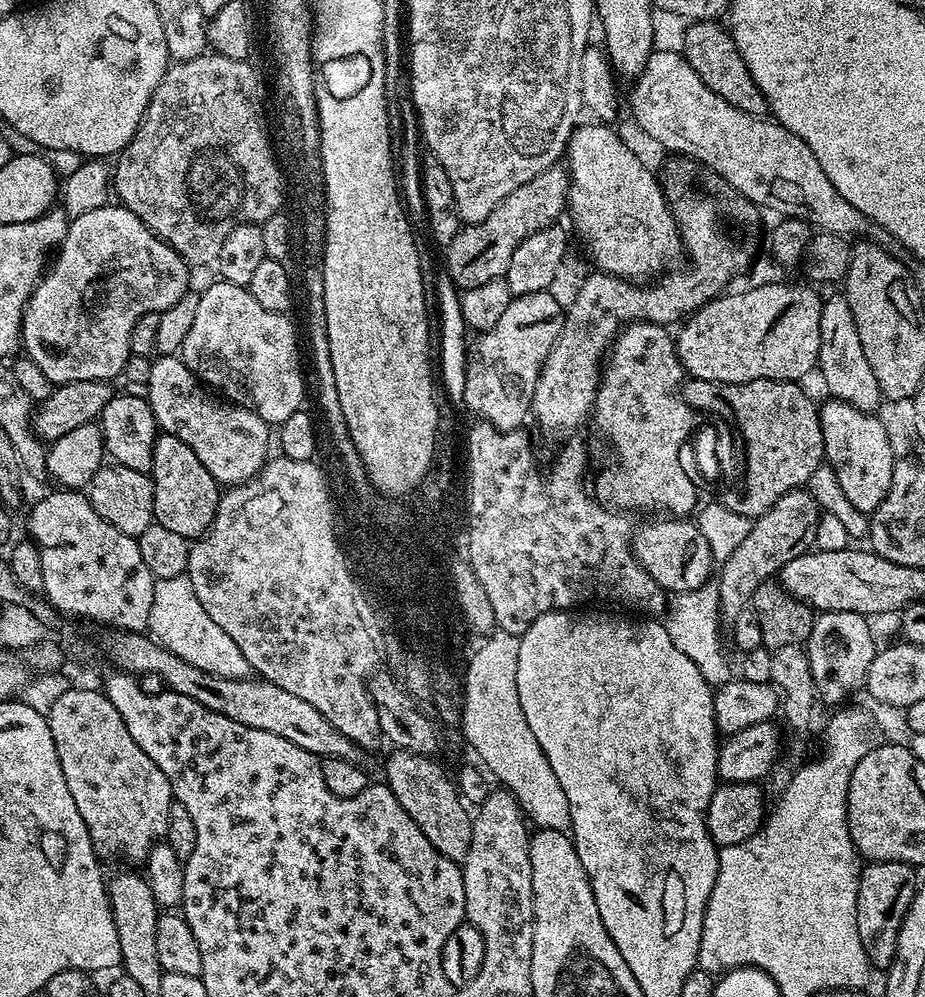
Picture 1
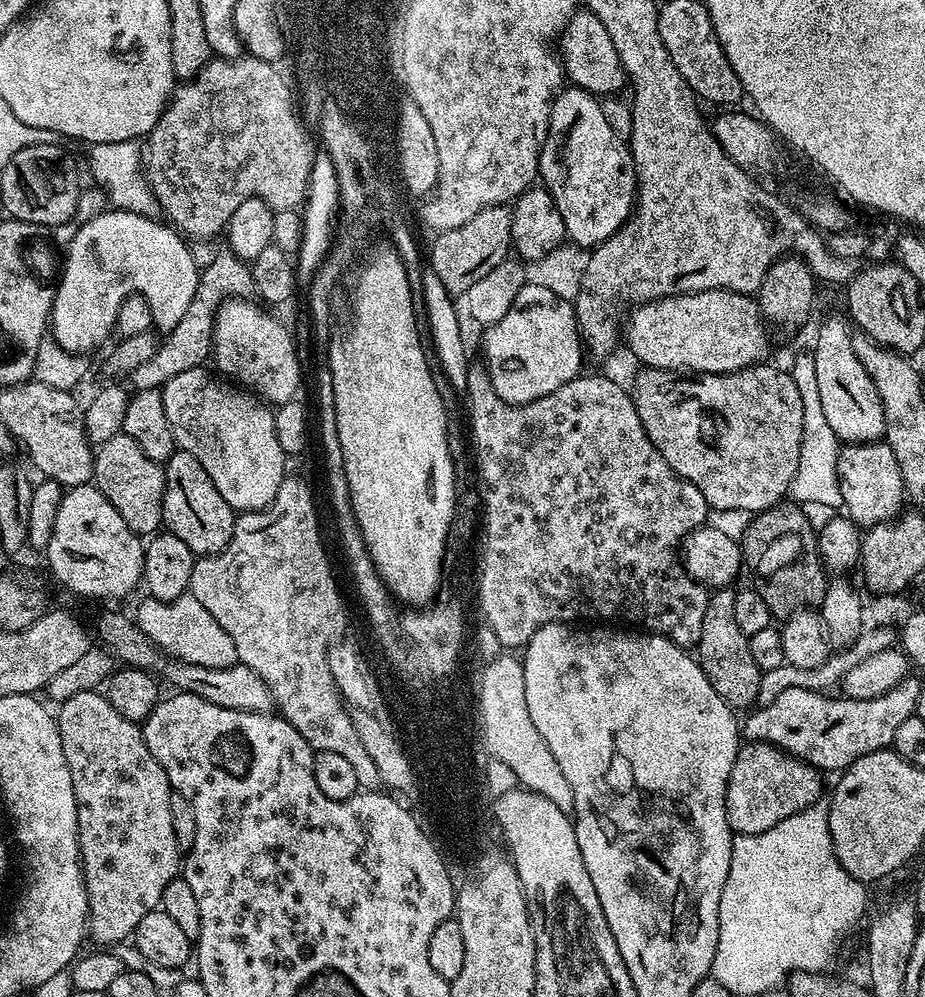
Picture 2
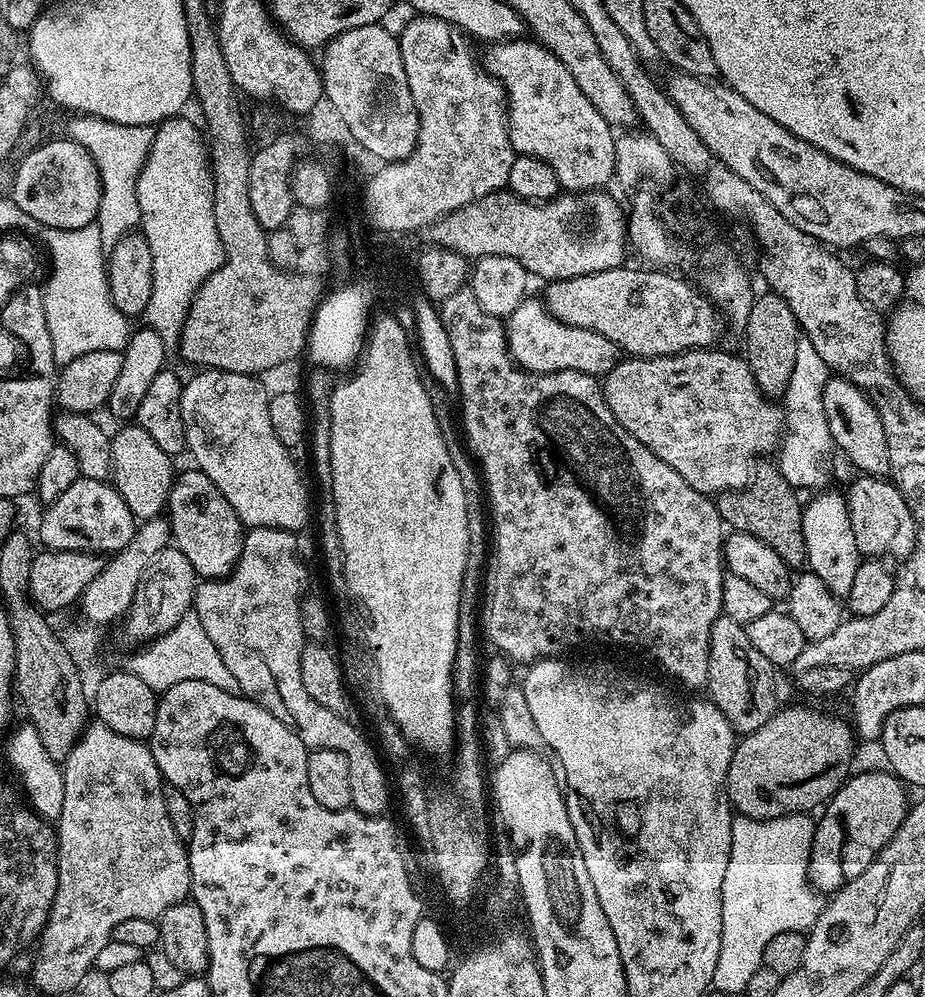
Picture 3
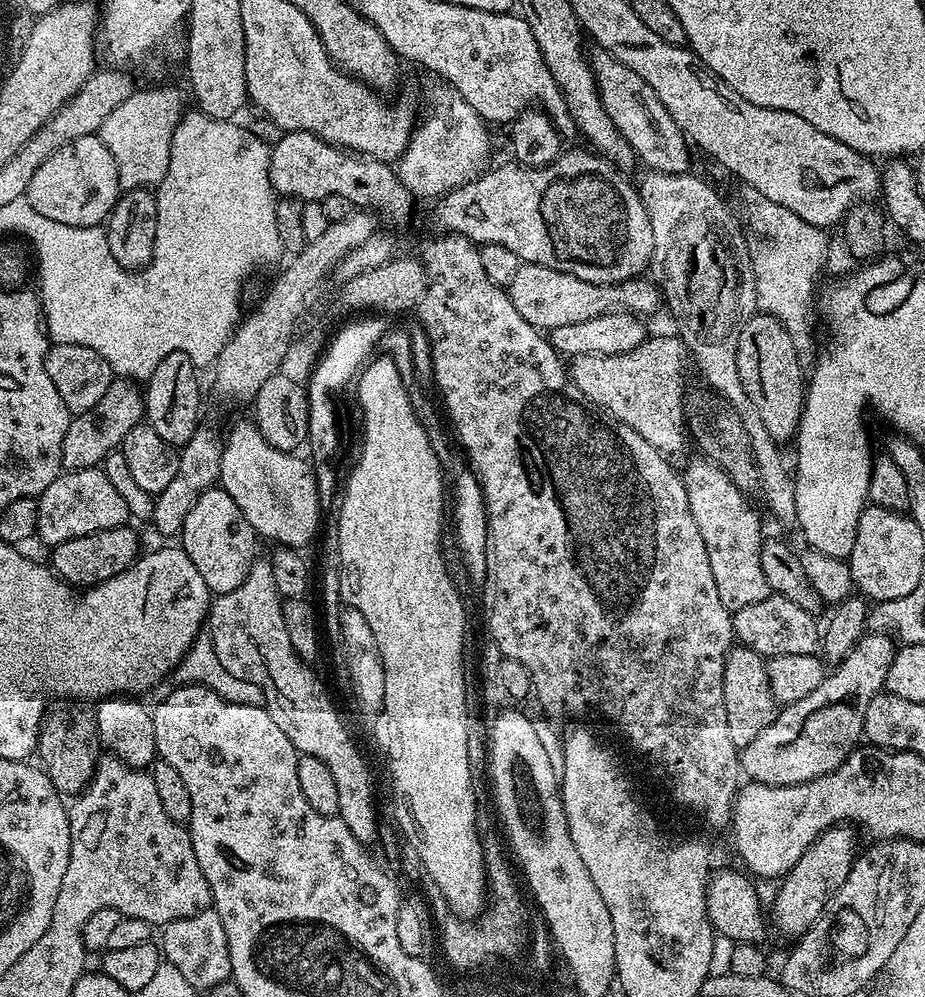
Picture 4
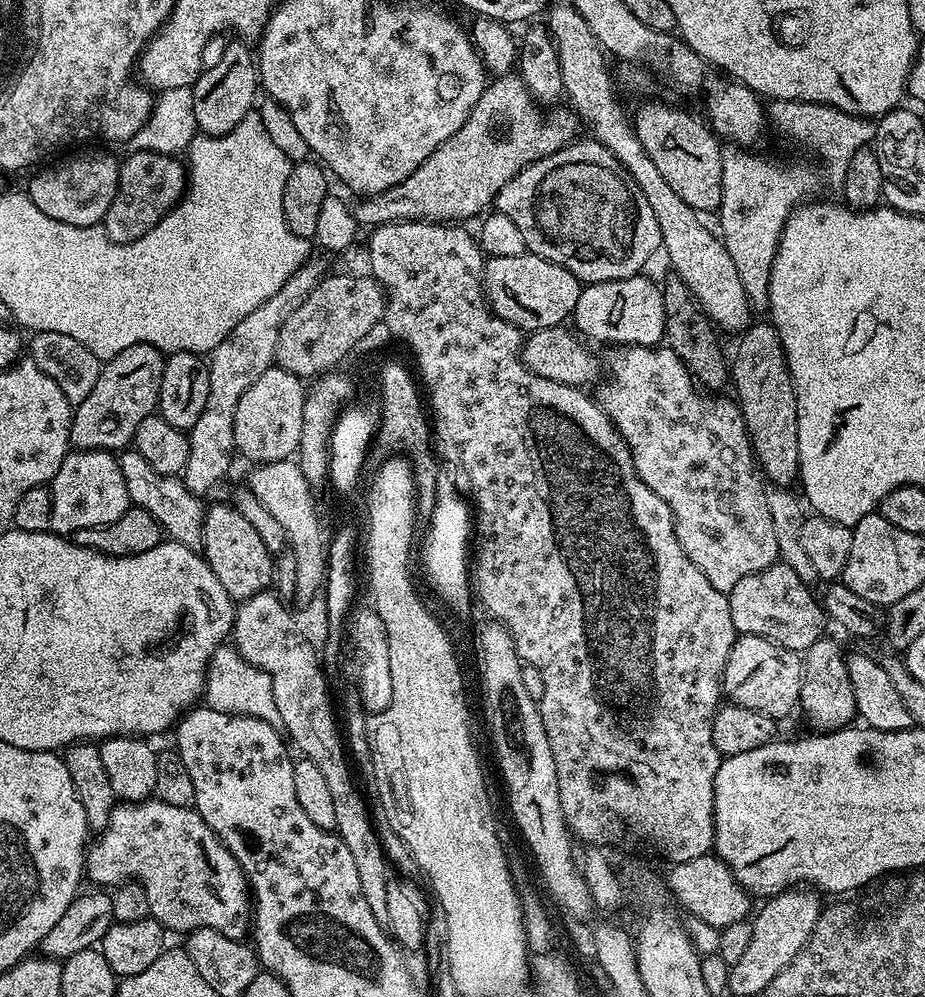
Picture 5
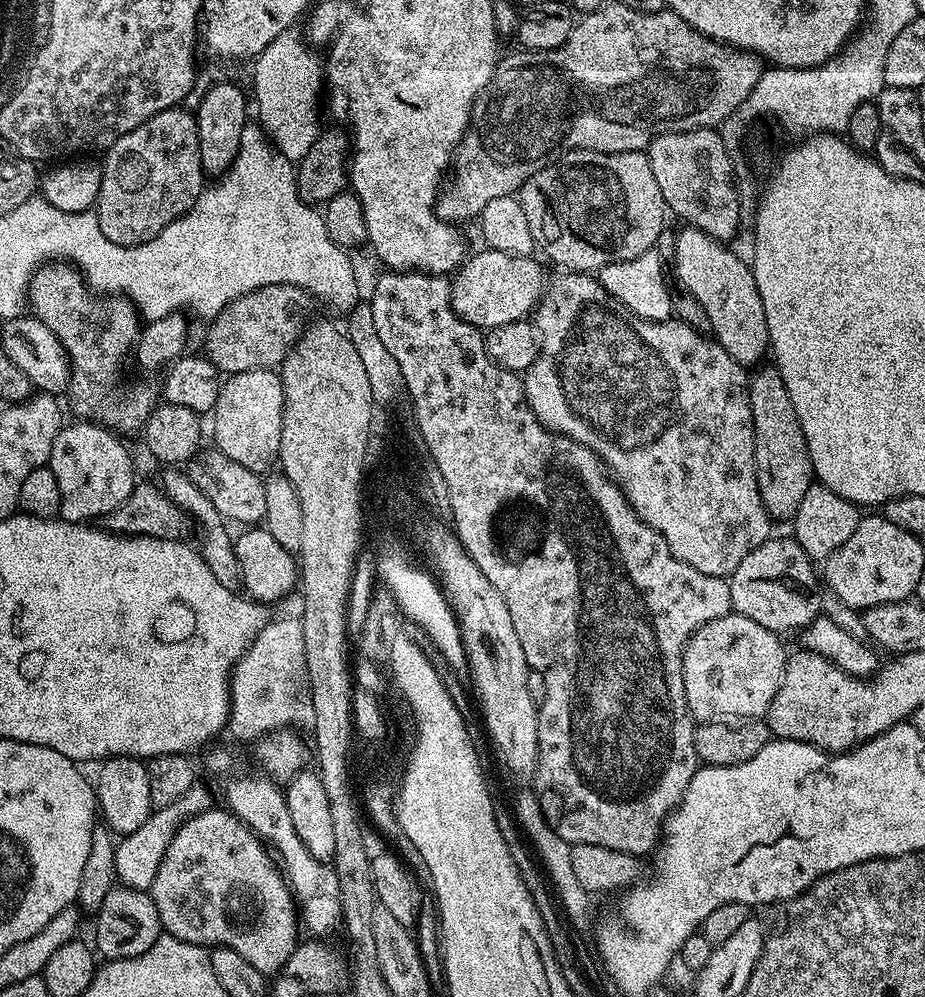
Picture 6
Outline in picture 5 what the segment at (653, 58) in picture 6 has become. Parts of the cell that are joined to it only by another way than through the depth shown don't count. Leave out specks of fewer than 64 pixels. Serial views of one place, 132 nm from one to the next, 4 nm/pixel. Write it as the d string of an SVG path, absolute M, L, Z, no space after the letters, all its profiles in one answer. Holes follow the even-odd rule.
M500 74L493 80L496 81L493 84L491 81L478 102L474 102L470 118L430 158L423 160L410 178L385 192L357 199L357 204L351 205L357 225L365 224L365 229L371 230L377 224L425 218L432 222L468 222L464 220L479 217L485 211L483 208L495 201L510 178L535 160L546 158L577 139L575 112L556 106L543 116L541 105L519 75Z

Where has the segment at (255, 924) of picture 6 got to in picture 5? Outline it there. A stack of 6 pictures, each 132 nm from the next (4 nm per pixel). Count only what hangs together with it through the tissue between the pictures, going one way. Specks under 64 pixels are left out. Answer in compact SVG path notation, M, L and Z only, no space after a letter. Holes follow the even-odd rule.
M155 798L141 800L139 804L129 804L127 802L117 803L113 808L108 824L106 827L99 829L100 836L91 841L90 847L86 852L84 861L84 871L87 879L93 880L96 886L108 886L104 884L112 884L111 886L119 886L129 882L135 882L145 889L148 894L148 910L151 919L163 924L165 929L181 934L187 934L198 930L199 928L209 928L210 930L218 930L218 934L226 934L226 938L234 938L235 940L244 940L249 935L250 925L252 922L252 909L254 907L250 899L250 889L248 887L248 879L244 876L244 872L238 866L238 862L230 854L230 850L216 835L214 830L210 830L210 826L206 826L206 822L198 815L195 807L183 808L182 806L170 806L166 802Z

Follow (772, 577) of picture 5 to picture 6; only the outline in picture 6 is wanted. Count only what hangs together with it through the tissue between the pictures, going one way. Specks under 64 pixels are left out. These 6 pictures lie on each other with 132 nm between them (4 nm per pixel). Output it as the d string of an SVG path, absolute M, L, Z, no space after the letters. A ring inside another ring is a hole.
M784 536L770 538L762 542L732 572L728 585L732 607L739 615L758 622L758 626L766 626L766 630L777 634L803 630L816 617L821 615L818 584L818 572L814 569L814 561L802 550L795 540Z

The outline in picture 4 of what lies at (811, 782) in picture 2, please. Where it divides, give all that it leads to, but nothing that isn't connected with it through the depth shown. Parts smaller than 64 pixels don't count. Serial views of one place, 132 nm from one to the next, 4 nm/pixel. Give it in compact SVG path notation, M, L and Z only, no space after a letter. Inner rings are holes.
M869 631L857 640L856 645L846 654L842 663L835 665L834 670L825 675L824 680L806 698L798 698L798 702L785 704L777 711L774 722L750 742L740 752L740 770L749 781L772 786L790 786L816 780L819 776L830 774L846 760L861 743L866 722L866 706L879 692L885 691L886 674L890 670L890 662L894 662L898 644L893 637Z

